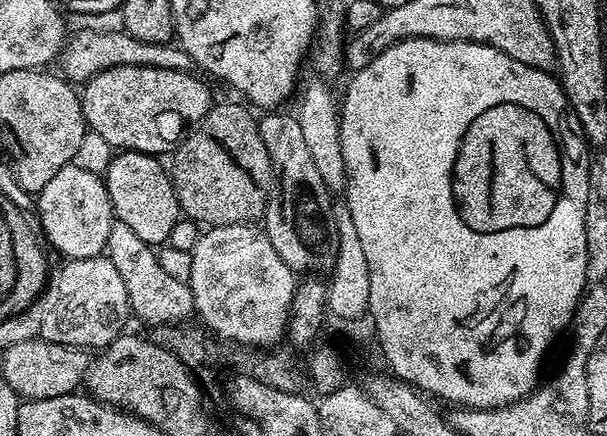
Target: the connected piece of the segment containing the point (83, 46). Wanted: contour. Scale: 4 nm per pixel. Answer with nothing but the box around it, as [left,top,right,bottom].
[59,29,194,83]

